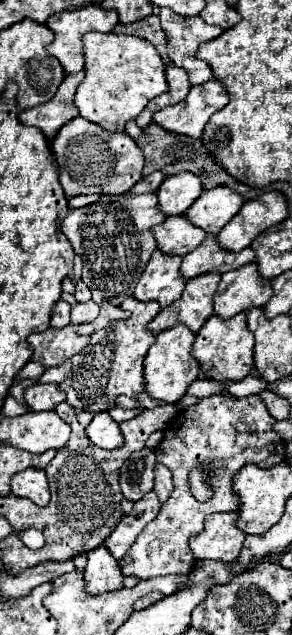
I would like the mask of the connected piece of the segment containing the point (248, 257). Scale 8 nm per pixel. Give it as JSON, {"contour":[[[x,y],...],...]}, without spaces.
{"contour":[[[206,235],[206,241],[200,243],[200,247],[196,247],[196,251],[184,255],[180,271],[186,279],[192,279],[192,277],[208,273],[208,271],[226,273],[230,269],[238,269],[246,263],[252,263],[254,259],[256,259],[256,255],[254,255],[252,247],[246,247],[240,253],[232,253],[218,245],[216,235]]]}

